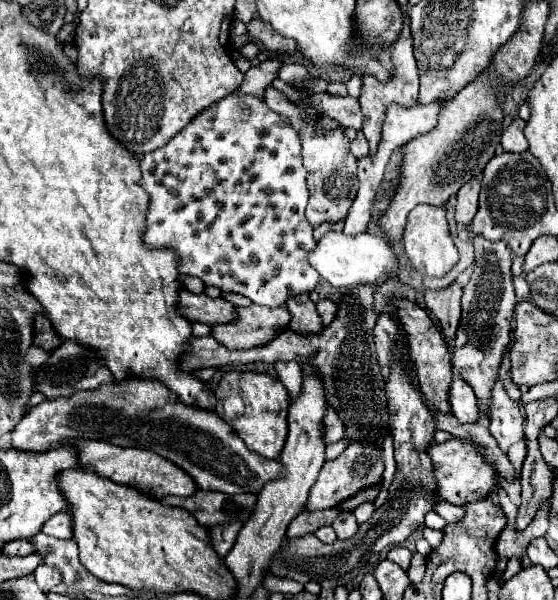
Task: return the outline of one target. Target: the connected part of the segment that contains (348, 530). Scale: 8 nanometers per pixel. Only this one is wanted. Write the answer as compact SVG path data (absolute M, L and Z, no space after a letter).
M340 512L338 518L334 520L332 528L336 530L336 536L340 540L348 540L350 536L354 536L354 532L358 530L358 524L356 524L356 518L352 512Z

